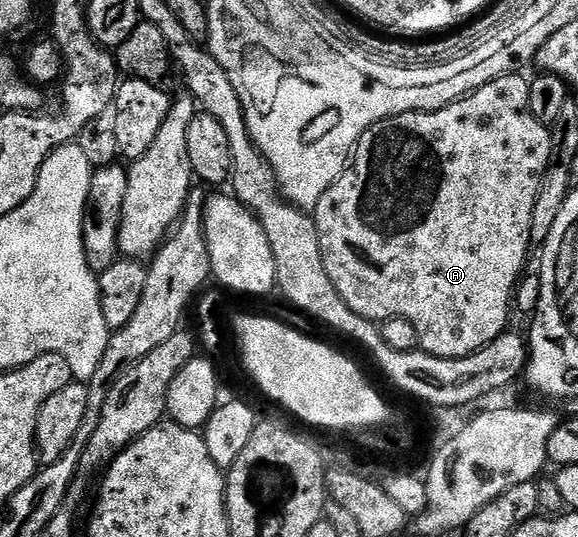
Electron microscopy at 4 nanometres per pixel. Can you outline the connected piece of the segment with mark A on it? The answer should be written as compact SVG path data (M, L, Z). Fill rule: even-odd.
M512 71L503 77L485 83L485 87L475 89L459 101L432 113L402 113L385 119L361 135L359 144L346 169L336 181L327 186L321 199L313 207L317 239L321 243L321 259L325 263L325 275L333 279L337 295L357 315L372 323L388 321L390 317L409 319L417 327L419 349L433 357L459 359L468 357L485 346L495 342L508 328L507 316L513 313L513 298L516 286L524 276L523 264L527 252L533 248L531 224L533 223L533 203L537 203L537 191L549 163L551 131L535 118L529 107L530 80L519 71Z

